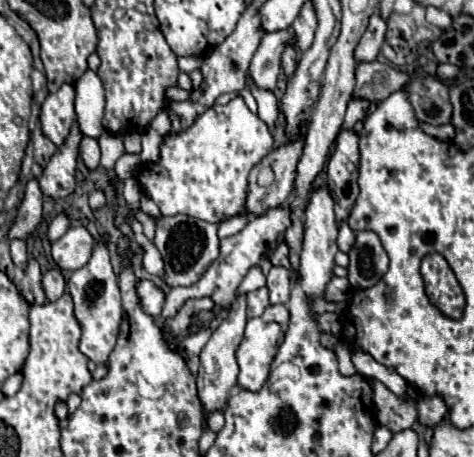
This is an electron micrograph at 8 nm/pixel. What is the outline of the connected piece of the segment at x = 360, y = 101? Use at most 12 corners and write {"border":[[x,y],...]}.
{"border":[[366,98],[348,102],[342,130],[350,130],[364,118],[374,102]]}

